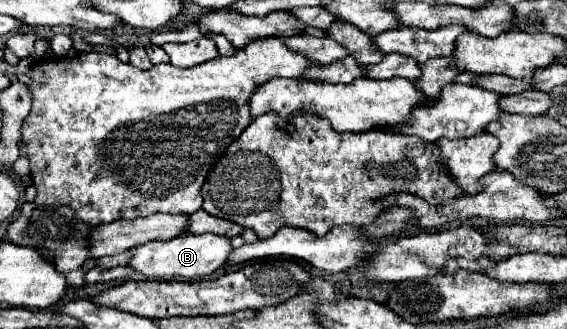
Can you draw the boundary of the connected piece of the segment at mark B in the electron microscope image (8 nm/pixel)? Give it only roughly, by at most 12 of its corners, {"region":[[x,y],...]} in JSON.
{"region":[[181,234],[137,246],[129,266],[149,278],[209,276],[227,236]]}

